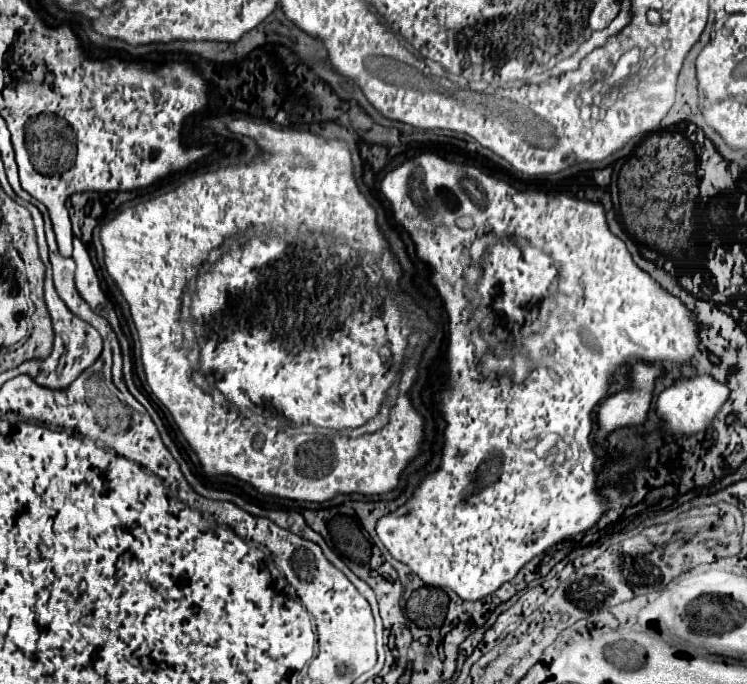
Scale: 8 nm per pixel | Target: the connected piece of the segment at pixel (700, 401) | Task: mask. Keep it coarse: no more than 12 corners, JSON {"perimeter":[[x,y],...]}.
{"perimeter":[[685,377],[661,393],[657,413],[671,433],[707,429],[729,389]]}

